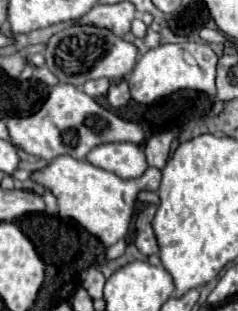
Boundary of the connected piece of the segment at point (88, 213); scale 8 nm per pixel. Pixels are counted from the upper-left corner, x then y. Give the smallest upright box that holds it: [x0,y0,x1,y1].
[32,157,160,247]

